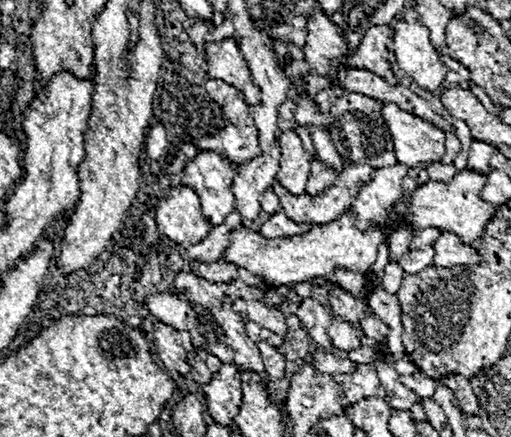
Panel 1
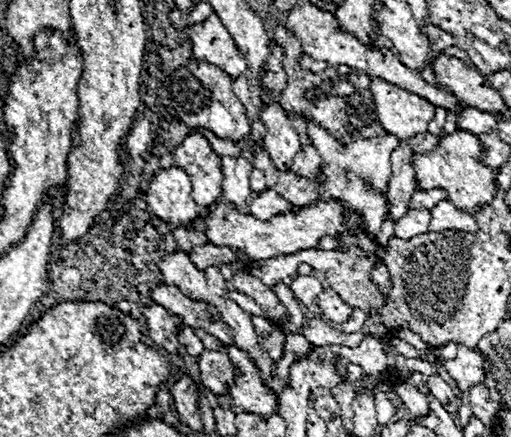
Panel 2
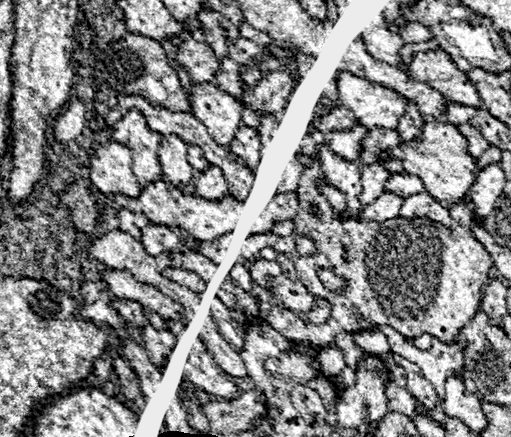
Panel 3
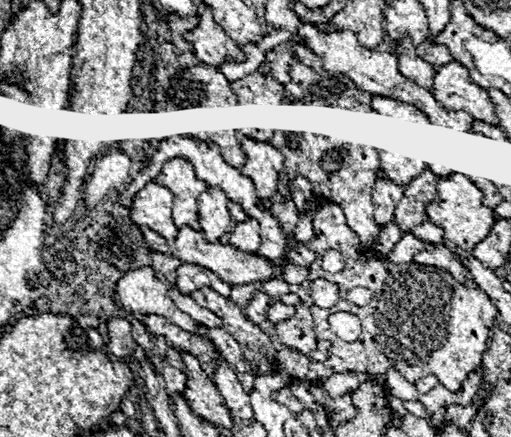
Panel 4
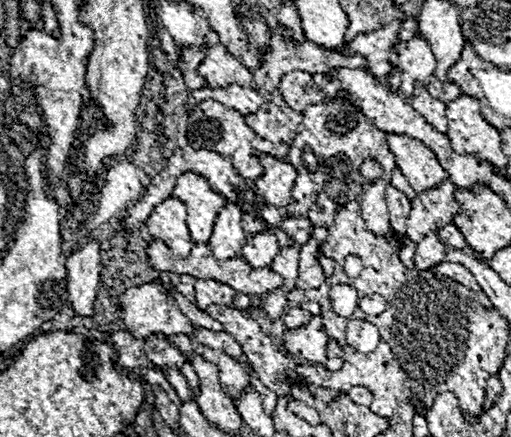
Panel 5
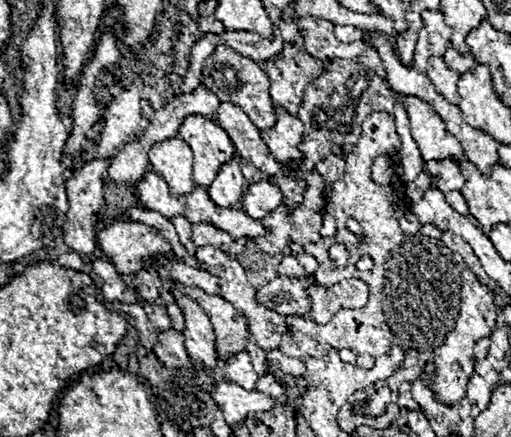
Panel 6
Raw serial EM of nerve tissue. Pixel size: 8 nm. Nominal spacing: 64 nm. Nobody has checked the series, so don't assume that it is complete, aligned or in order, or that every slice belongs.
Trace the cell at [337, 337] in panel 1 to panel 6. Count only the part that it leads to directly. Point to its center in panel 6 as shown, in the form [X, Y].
[287, 296]

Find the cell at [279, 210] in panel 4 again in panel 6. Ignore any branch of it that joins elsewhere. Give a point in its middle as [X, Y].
[293, 192]

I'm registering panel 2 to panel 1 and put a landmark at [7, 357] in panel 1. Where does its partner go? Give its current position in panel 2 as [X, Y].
[7, 347]

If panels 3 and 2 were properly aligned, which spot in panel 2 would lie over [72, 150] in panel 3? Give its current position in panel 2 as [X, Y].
[131, 175]

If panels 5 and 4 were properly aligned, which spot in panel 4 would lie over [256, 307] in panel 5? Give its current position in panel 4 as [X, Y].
[239, 297]

